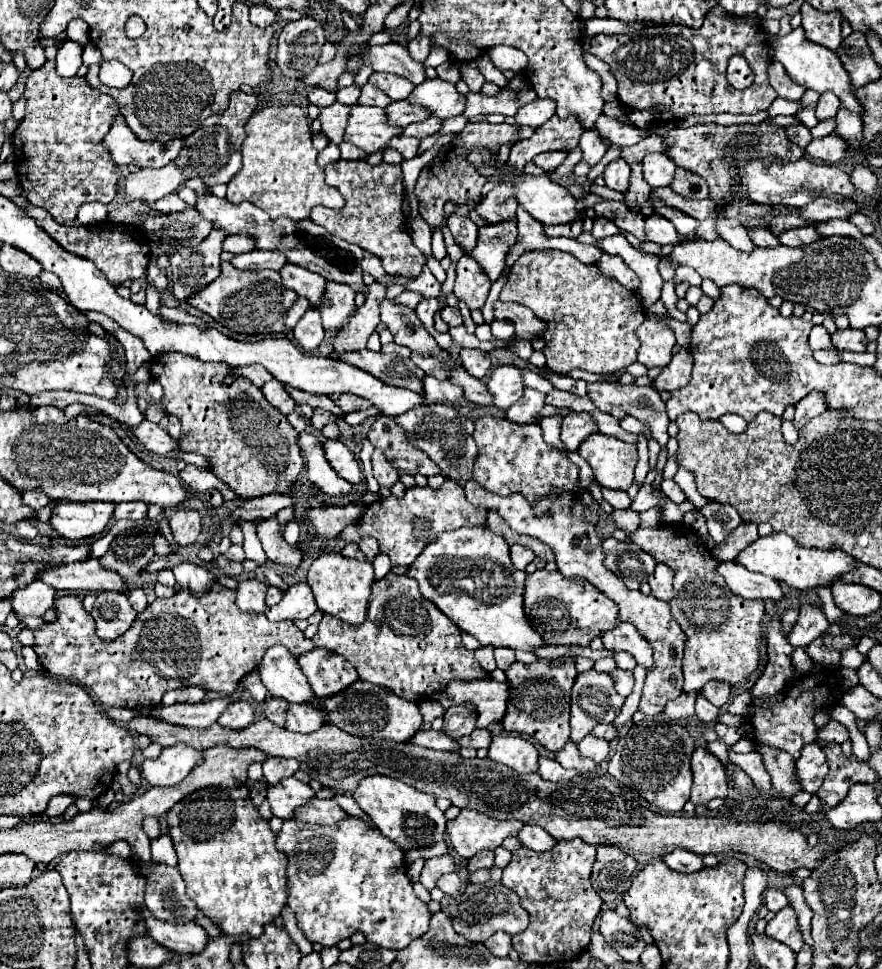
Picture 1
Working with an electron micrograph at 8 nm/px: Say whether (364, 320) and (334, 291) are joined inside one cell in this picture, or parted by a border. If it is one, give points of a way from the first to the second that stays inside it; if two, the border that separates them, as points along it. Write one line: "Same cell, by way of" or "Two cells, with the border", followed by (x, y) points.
Two cells, with the border (334, 337), (337, 337), (343, 331), (343, 327), (355, 315), (357, 308)

